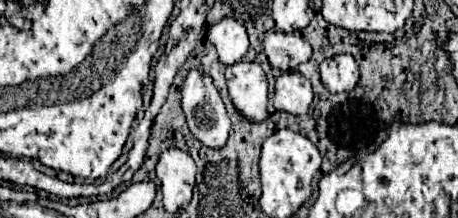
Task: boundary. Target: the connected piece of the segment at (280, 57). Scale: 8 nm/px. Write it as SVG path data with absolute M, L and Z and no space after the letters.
M267 31L263 37L263 49L269 63L283 73L311 59L311 45L295 33Z

